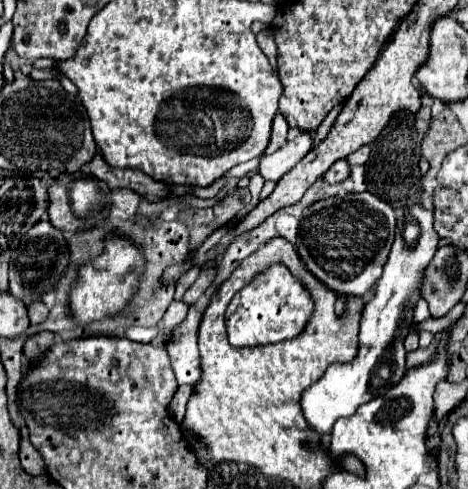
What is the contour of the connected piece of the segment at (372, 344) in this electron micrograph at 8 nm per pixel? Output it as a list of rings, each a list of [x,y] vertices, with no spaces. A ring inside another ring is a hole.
[[[410,205],[404,209],[404,215],[400,217],[396,241],[390,249],[390,257],[384,265],[384,273],[380,281],[376,283],[374,297],[366,301],[360,321],[360,343],[358,343],[358,355],[350,363],[336,363],[326,369],[326,373],[310,385],[302,393],[302,413],[306,421],[310,423],[310,429],[316,431],[320,437],[328,435],[334,423],[340,417],[350,417],[356,413],[356,409],[374,397],[382,397],[386,389],[396,385],[404,375],[404,339],[412,325],[412,309],[416,301],[420,299],[420,279],[424,267],[430,263],[438,249],[438,235],[432,227],[432,211],[424,209],[422,205]],[[416,223],[420,227],[420,237],[414,245],[408,245],[402,237],[404,225]]]

